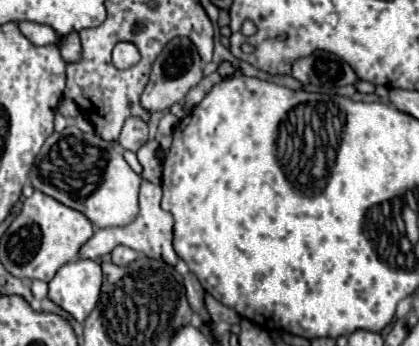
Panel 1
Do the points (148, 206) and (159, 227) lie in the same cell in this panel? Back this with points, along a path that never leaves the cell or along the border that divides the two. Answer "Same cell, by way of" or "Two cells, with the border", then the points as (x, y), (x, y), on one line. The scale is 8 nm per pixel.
Same cell, by way of (151, 218)

